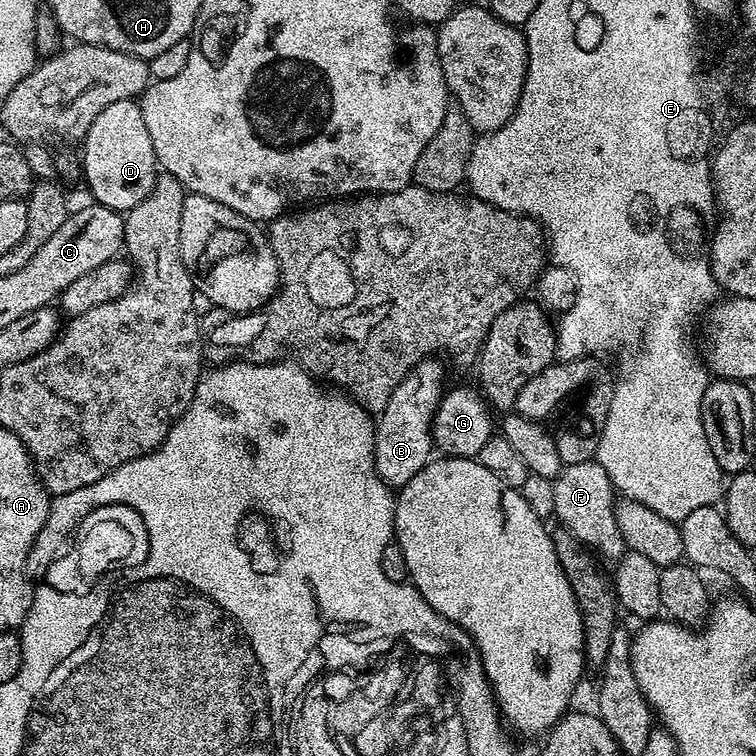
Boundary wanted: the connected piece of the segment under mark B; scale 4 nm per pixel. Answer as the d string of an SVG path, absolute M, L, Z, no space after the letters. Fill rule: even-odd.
M429 358L418 362L411 372L390 394L390 402L378 413L375 421L374 466L380 480L389 489L399 490L418 470L426 467L434 452L432 443L432 419L444 397L444 368L439 359ZM432 452L432 453L431 453Z

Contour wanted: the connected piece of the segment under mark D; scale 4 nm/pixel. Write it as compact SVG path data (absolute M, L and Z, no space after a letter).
M136 100L110 102L102 114L94 118L90 130L84 135L82 180L92 191L91 199L110 210L127 214L138 202L150 194L158 175L154 142L146 131L146 121Z

